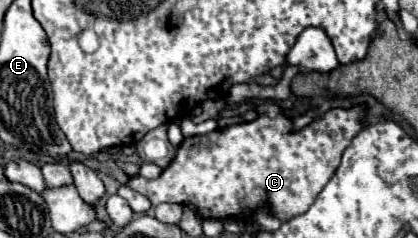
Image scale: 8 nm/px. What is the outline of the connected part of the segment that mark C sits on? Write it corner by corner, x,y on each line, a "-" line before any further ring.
263,102
259,108
259,118
253,122
217,128
205,136
191,136
179,146
175,160
163,170
163,174
155,180
145,180
143,176
135,176
127,182
133,190
145,194
153,206
161,202
175,202
175,204
193,204
203,218
219,218
225,220
229,216
245,218
249,212
257,210
259,206
269,204
271,212
281,220
289,220
297,214
309,210
311,202
315,202
319,190
331,180
335,174
343,150
349,146
351,138
363,128
365,112
327,112
323,118
311,122
303,130
291,134
291,120
283,116
281,108
273,102

